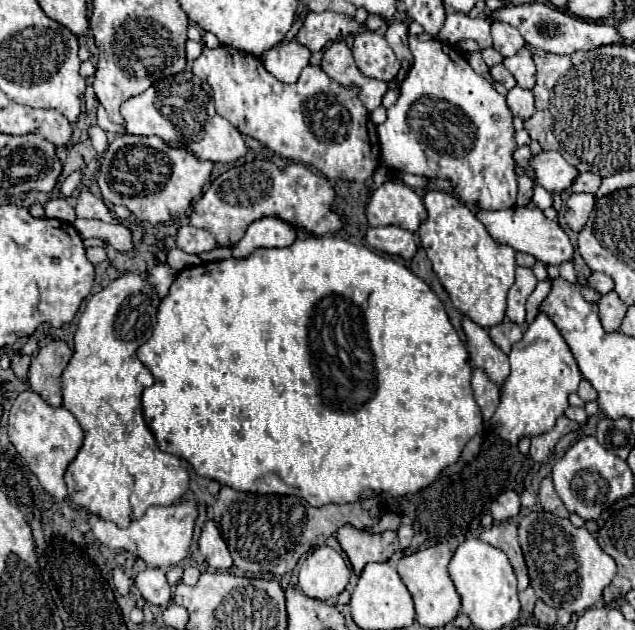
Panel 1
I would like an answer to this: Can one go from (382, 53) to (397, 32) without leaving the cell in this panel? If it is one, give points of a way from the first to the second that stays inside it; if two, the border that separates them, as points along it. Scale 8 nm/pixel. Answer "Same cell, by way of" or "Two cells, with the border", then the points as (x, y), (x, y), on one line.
Two cells, with the border (384, 34), (402, 70)

